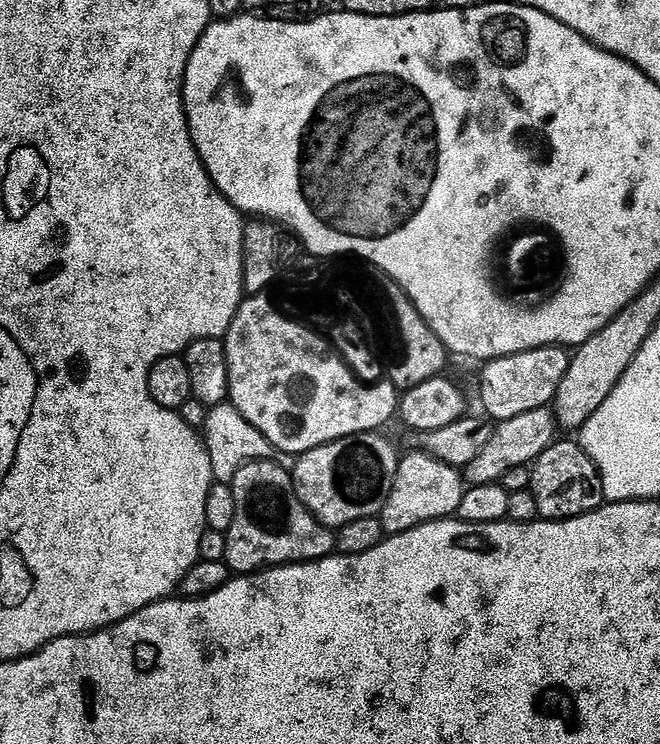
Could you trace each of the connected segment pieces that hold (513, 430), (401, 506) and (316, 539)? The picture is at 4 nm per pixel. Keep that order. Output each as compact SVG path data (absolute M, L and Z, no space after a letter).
M551 407L529 410L527 414L518 414L518 418L499 421L495 425L492 441L470 462L466 469L466 480L469 485L499 484L507 472L515 468L527 469L558 439L556 413Z
M423 450L415 451L409 456L401 455L398 474L394 478L394 490L390 490L390 498L379 514L388 536L409 532L435 520L455 517L458 506L462 506L466 480L461 469L452 468Z
M275 460L252 461L241 467L231 487L236 499L236 517L226 533L222 559L233 573L251 574L286 564L311 564L337 551L336 532L321 524L296 493L291 471Z

